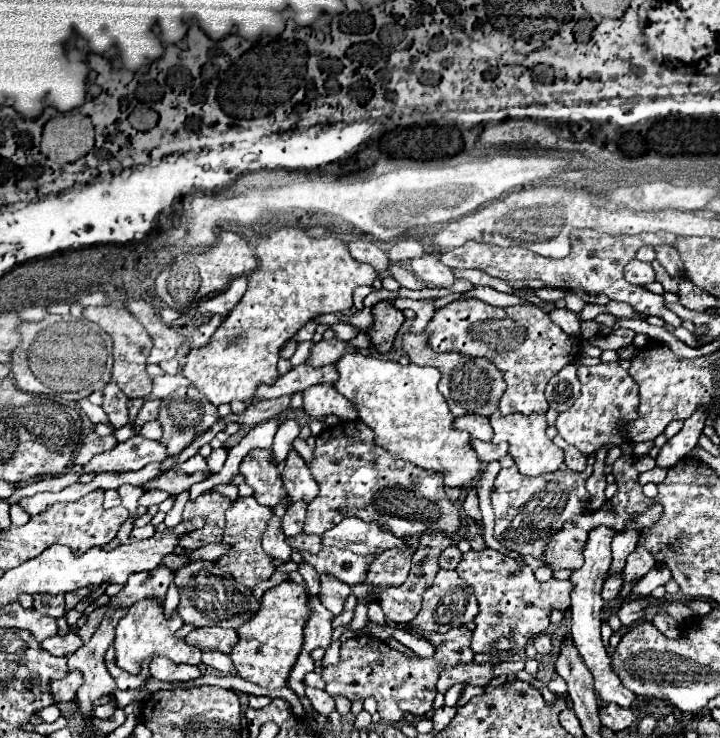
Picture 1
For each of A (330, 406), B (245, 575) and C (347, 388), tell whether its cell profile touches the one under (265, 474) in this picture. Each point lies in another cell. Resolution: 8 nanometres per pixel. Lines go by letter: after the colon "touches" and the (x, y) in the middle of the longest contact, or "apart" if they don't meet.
A: apart
B: touches (262, 504)
C: apart

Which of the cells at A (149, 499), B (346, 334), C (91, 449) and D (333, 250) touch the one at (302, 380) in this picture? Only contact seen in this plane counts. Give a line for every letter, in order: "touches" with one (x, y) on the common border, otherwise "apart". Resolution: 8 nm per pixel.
A: apart
B: apart
C: apart
D: touches (265, 384)

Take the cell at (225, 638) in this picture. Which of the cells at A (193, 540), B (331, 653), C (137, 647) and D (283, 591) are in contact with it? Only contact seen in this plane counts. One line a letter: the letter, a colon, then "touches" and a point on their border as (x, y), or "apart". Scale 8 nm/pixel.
A: apart
B: apart
C: touches (192, 646)
D: touches (235, 642)

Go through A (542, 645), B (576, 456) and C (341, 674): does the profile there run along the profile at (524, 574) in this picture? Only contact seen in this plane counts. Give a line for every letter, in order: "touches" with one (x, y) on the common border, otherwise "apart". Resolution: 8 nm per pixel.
A: touches (539, 634)
B: apart
C: touches (470, 643)

